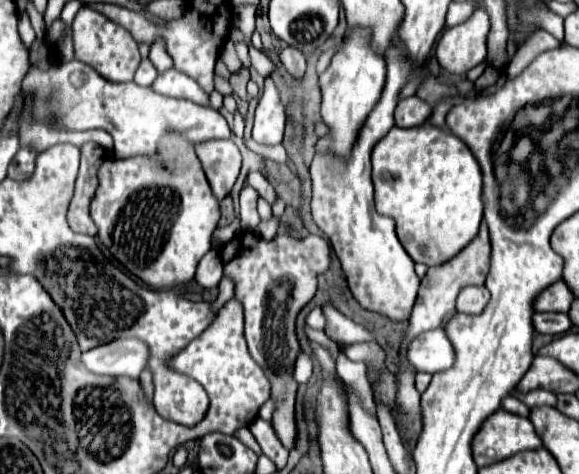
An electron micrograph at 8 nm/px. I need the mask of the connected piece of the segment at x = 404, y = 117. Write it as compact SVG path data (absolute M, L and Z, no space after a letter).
M412 96L412 98L404 98L398 102L394 120L396 120L396 126L400 126L400 128L412 128L412 126L424 124L428 120L430 112L432 110L430 110L428 102L424 102L418 96Z

